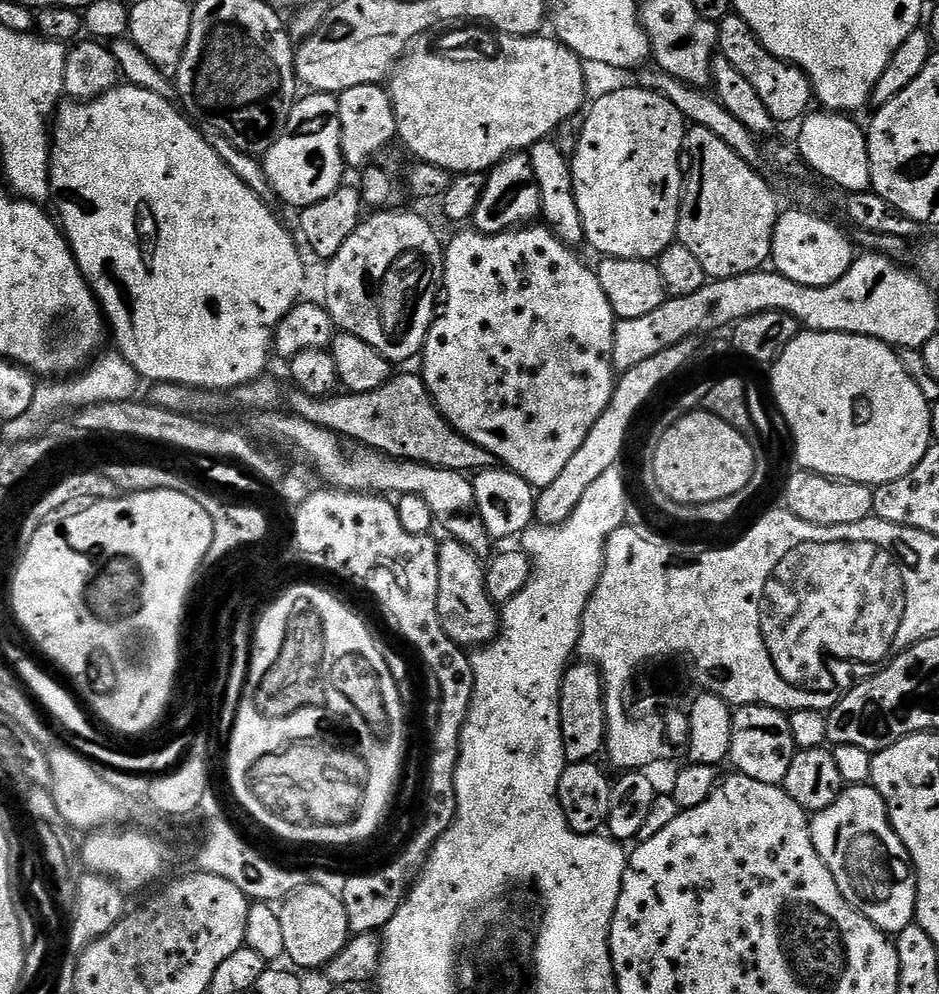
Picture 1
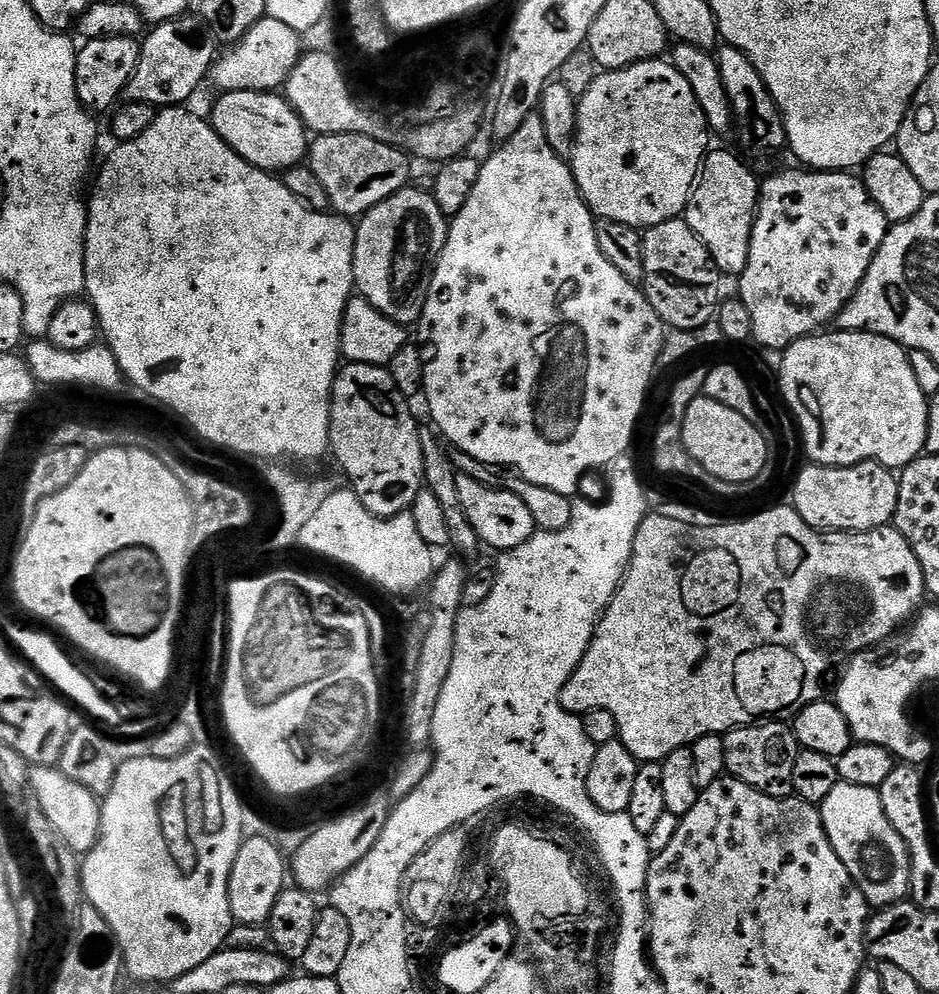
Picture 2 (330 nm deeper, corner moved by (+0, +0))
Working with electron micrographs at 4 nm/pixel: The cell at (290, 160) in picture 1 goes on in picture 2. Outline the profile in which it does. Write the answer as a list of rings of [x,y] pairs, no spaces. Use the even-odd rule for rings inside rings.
[[[225,92],[215,101],[212,129],[246,162],[263,172],[283,173],[310,152],[310,133],[283,95],[276,92]]]

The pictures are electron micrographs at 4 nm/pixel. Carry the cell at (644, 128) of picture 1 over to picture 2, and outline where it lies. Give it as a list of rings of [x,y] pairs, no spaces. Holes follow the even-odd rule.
[[[667,59],[647,60],[613,72],[601,71],[594,78],[590,90],[586,90],[584,95],[579,97],[576,106],[576,137],[570,153],[570,167],[585,204],[599,219],[626,222],[626,226],[647,230],[667,220],[683,217],[684,207],[688,204],[700,165],[704,163],[706,149],[709,147],[708,136],[710,137],[710,129],[702,114],[702,106],[698,106],[698,98],[694,98],[694,90],[690,90],[690,82],[686,82],[686,78],[682,78],[682,74],[678,74],[678,70],[674,70],[674,66]]]

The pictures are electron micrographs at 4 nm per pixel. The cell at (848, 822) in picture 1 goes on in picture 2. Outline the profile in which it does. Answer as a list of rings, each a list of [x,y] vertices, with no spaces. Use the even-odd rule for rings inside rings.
[[[843,782],[834,786],[830,794],[818,805],[820,817],[824,823],[826,834],[846,870],[850,870],[850,878],[858,886],[873,909],[879,910],[890,904],[901,903],[909,895],[912,887],[912,859],[908,853],[908,847],[903,838],[890,826],[890,818],[886,818],[886,810],[882,810],[882,798],[879,791],[866,786],[850,786]]]

